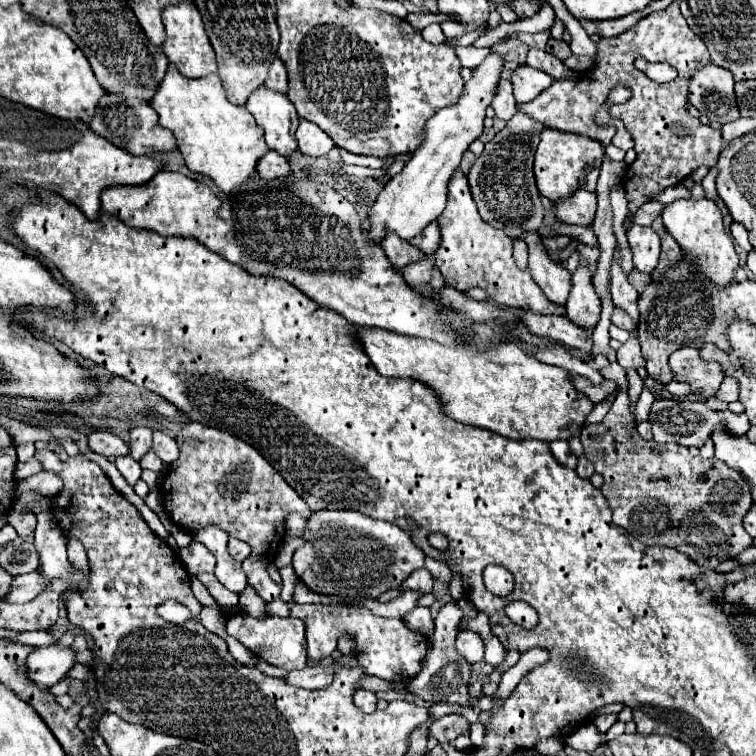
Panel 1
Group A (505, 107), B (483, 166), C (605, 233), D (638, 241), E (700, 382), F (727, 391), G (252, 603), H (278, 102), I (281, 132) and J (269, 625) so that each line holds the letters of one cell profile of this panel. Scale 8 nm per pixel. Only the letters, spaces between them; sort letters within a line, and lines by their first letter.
A
B
C
D
E
F
G
H I
J

